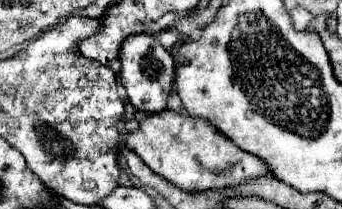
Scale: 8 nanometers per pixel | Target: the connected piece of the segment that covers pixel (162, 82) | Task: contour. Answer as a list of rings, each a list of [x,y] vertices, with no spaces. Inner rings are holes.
[[[134,33],[120,45],[120,83],[126,89],[128,101],[144,113],[160,113],[166,109],[166,99],[172,91],[176,61],[150,33]]]

